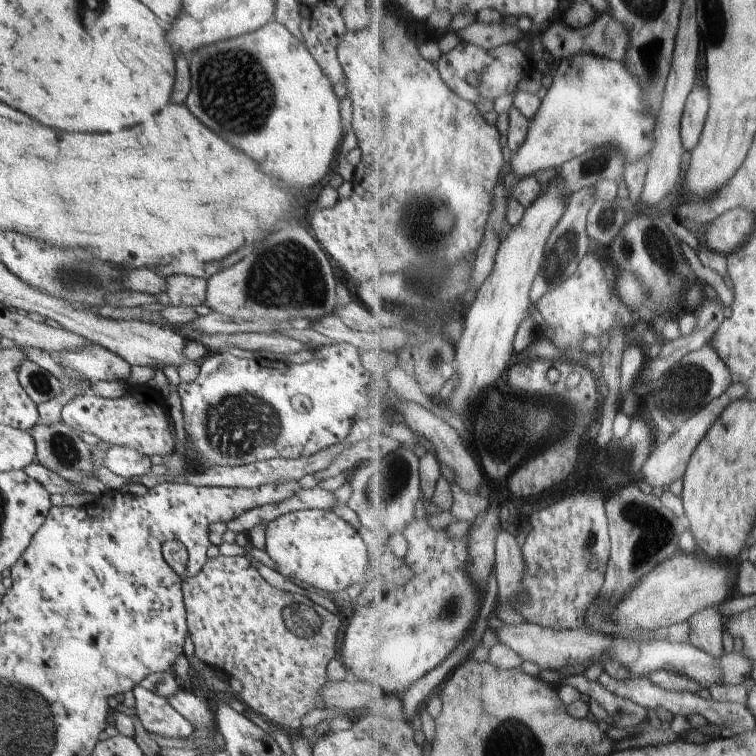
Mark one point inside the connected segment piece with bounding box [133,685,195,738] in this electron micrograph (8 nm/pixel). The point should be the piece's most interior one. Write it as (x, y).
(156, 714)

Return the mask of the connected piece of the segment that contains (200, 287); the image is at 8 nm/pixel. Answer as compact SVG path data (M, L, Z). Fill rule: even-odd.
M171 275L166 278L166 290L156 295L158 303L194 308L205 302L207 280L190 275Z

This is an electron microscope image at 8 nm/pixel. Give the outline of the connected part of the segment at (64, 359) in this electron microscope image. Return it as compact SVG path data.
M100 345L84 346L74 352L59 352L53 356L62 368L76 370L91 383L116 380L128 386L132 365Z

